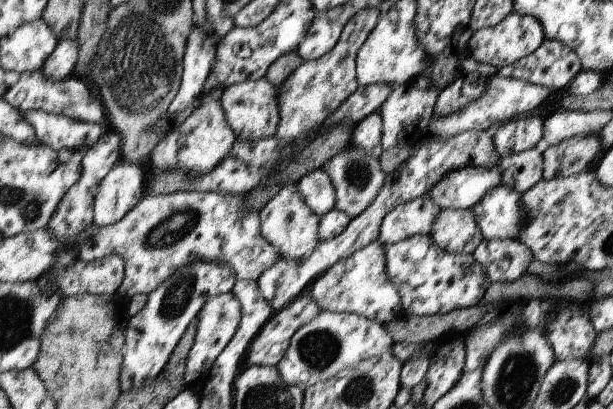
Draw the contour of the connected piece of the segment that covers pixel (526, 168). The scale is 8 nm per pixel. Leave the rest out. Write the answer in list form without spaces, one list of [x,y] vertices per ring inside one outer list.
[[[541,147],[505,156],[498,163],[502,185],[524,194],[542,180],[543,163]]]

